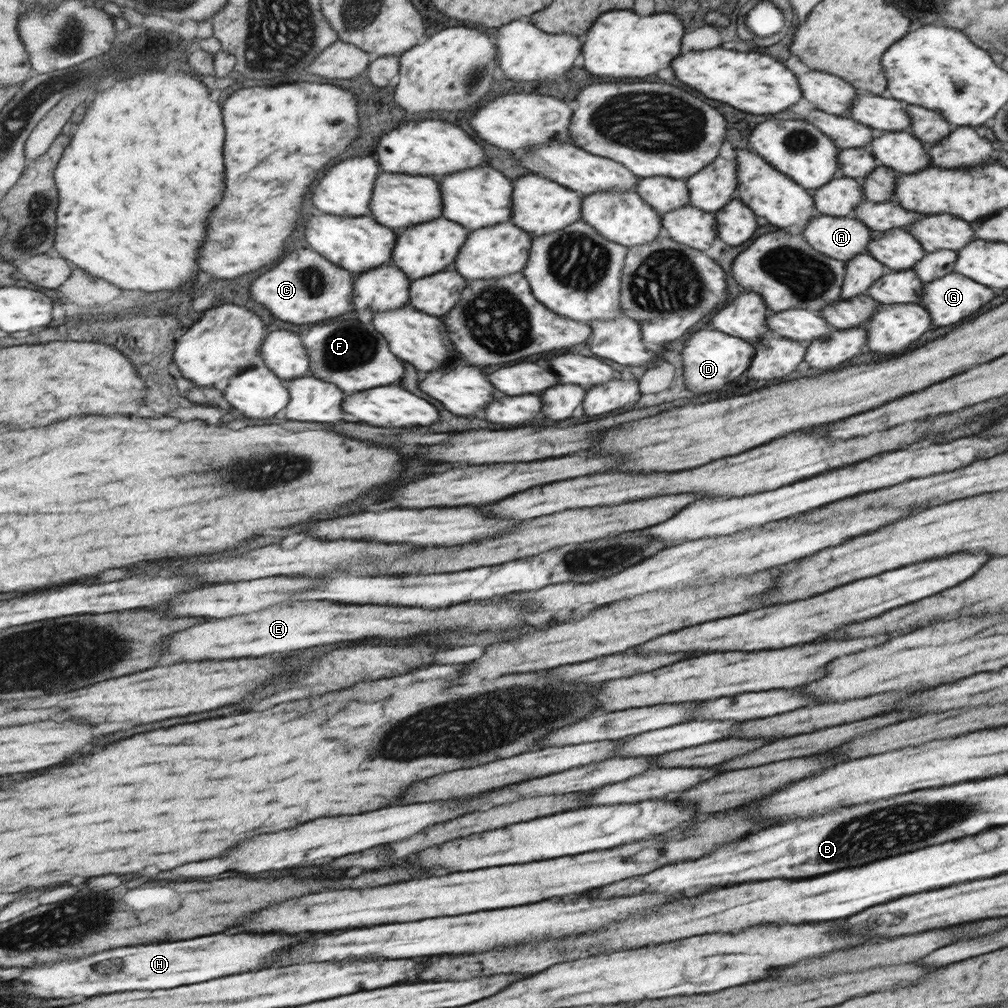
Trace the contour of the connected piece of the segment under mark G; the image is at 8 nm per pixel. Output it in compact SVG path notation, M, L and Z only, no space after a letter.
M948 274L924 286L926 310L934 314L938 326L958 326L982 306L994 300L994 290L962 274Z

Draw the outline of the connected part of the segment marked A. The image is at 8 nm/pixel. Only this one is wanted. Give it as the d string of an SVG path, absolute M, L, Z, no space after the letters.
M821 213L807 224L803 234L803 237L822 254L843 261L845 264L848 260L853 260L857 254L868 253L867 246L870 245L873 236L874 232L852 215L836 217Z

